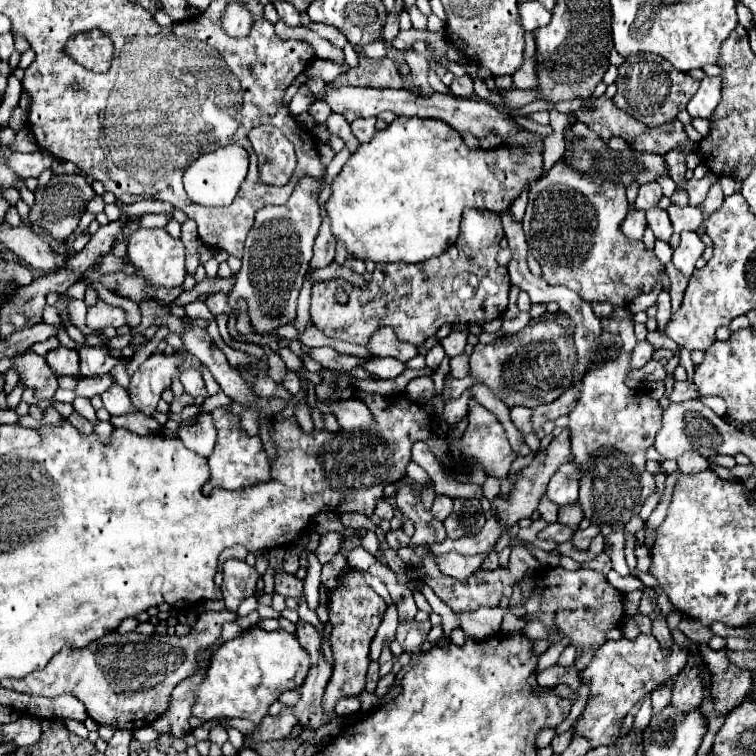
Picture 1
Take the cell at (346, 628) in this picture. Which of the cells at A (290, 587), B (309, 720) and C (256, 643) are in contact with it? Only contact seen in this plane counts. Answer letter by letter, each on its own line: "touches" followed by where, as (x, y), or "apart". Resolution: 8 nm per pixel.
A: apart
B: touches (323, 693)
C: apart

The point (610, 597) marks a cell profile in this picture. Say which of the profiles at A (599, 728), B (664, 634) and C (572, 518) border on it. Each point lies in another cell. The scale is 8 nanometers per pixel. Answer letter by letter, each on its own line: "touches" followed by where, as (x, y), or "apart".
A: touches (599, 647)
B: apart
C: apart

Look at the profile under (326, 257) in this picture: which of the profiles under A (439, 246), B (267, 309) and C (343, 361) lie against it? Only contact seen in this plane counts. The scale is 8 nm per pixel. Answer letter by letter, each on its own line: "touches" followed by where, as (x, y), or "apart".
A: touches (330, 231)
B: touches (312, 246)
C: apart

